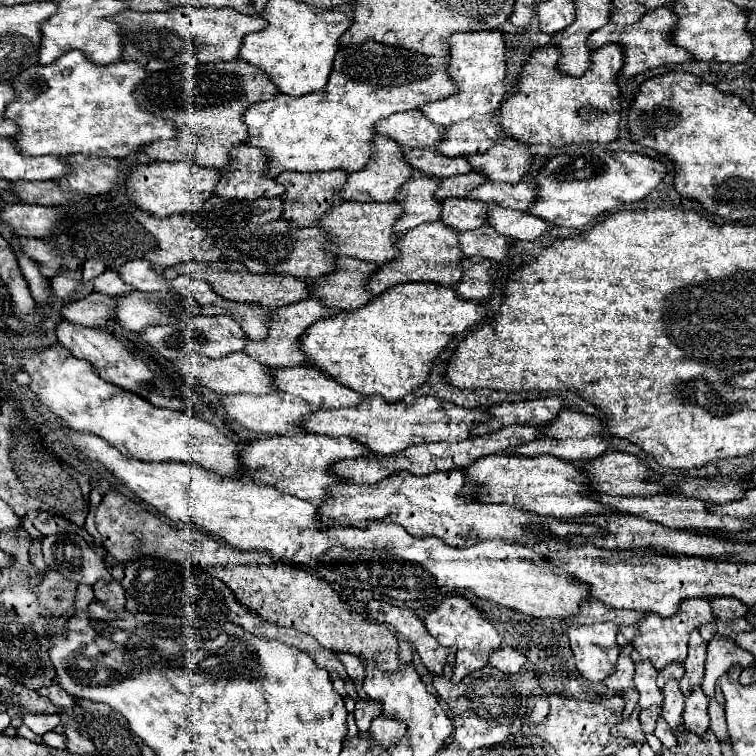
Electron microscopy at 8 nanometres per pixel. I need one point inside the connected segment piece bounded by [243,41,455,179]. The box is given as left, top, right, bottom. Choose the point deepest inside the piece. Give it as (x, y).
(318, 132)

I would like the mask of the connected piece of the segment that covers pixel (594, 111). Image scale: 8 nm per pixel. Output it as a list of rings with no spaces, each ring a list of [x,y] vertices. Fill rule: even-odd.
[[[615,43],[599,47],[591,55],[591,65],[581,77],[563,75],[555,69],[561,57],[555,45],[539,47],[523,63],[515,83],[515,91],[501,103],[501,129],[505,137],[527,145],[549,143],[611,143],[619,133],[619,87],[617,71],[621,71],[623,49]]]

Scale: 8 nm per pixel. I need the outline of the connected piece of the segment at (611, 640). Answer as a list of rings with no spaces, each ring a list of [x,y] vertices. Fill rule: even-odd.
[[[615,623],[569,627],[567,633],[575,663],[585,679],[601,683],[605,677],[615,673],[619,657],[619,645],[615,639],[617,631],[619,627]]]

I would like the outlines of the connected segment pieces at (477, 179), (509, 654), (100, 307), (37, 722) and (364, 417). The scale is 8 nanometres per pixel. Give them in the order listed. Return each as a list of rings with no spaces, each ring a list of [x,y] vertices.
[[[473,171],[471,173],[465,173],[465,175],[459,175],[459,177],[441,179],[439,187],[435,189],[435,199],[443,201],[447,197],[467,197],[467,191],[475,189],[483,181],[485,181],[483,175],[475,175]]]
[[[501,647],[499,651],[495,651],[495,655],[491,655],[489,665],[497,667],[503,673],[519,673],[525,665],[525,657],[513,647]]]
[[[91,293],[83,299],[75,299],[69,303],[63,303],[61,309],[61,317],[69,323],[75,325],[83,325],[83,327],[95,327],[103,321],[109,321],[107,315],[107,303],[111,303],[109,295],[101,295],[101,293]]]
[[[27,713],[23,717],[23,723],[37,735],[45,735],[47,731],[55,731],[57,725],[61,723],[59,715],[37,715],[37,713]]]
[[[367,395],[357,407],[343,407],[343,409],[319,409],[313,415],[307,415],[301,423],[301,427],[307,433],[321,433],[329,437],[351,437],[365,445],[369,451],[377,455],[391,455],[399,453],[411,445],[421,443],[439,443],[439,441],[459,441],[467,439],[471,429],[483,421],[487,421],[489,415],[483,409],[465,409],[457,407],[449,401],[437,399],[437,397],[417,397],[411,403],[387,403],[379,395]]]

